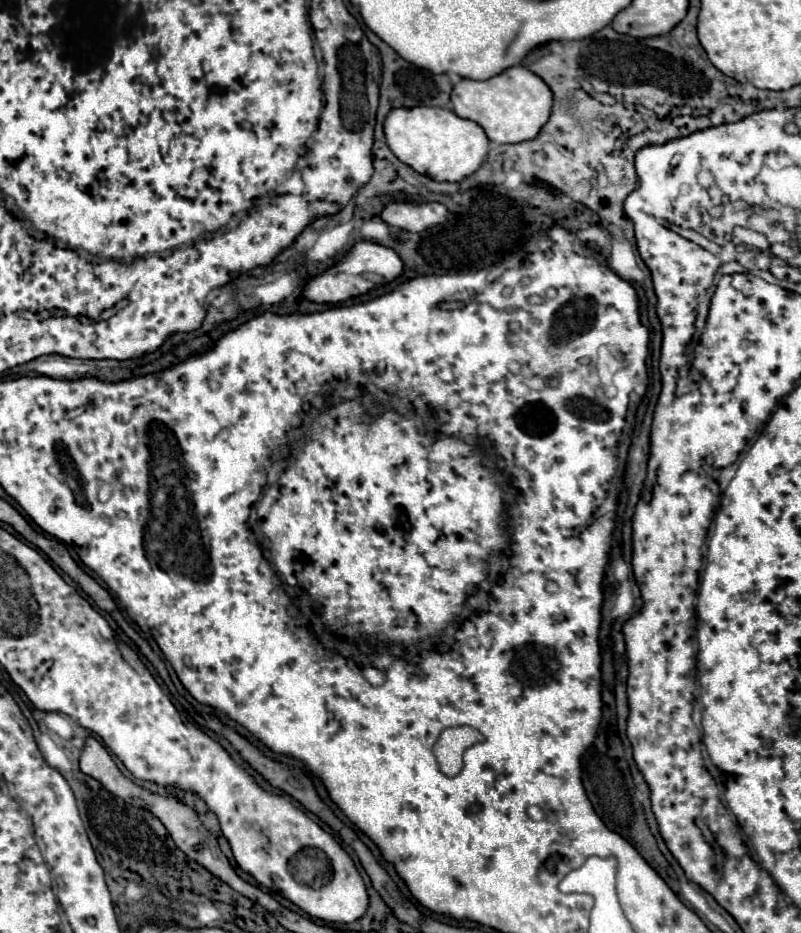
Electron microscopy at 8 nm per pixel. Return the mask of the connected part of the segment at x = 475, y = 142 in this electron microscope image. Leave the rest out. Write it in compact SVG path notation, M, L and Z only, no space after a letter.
M419 105L413 109L391 109L385 117L383 131L389 149L401 163L435 181L461 181L485 163L489 151L489 139L475 121L461 119L443 107Z

